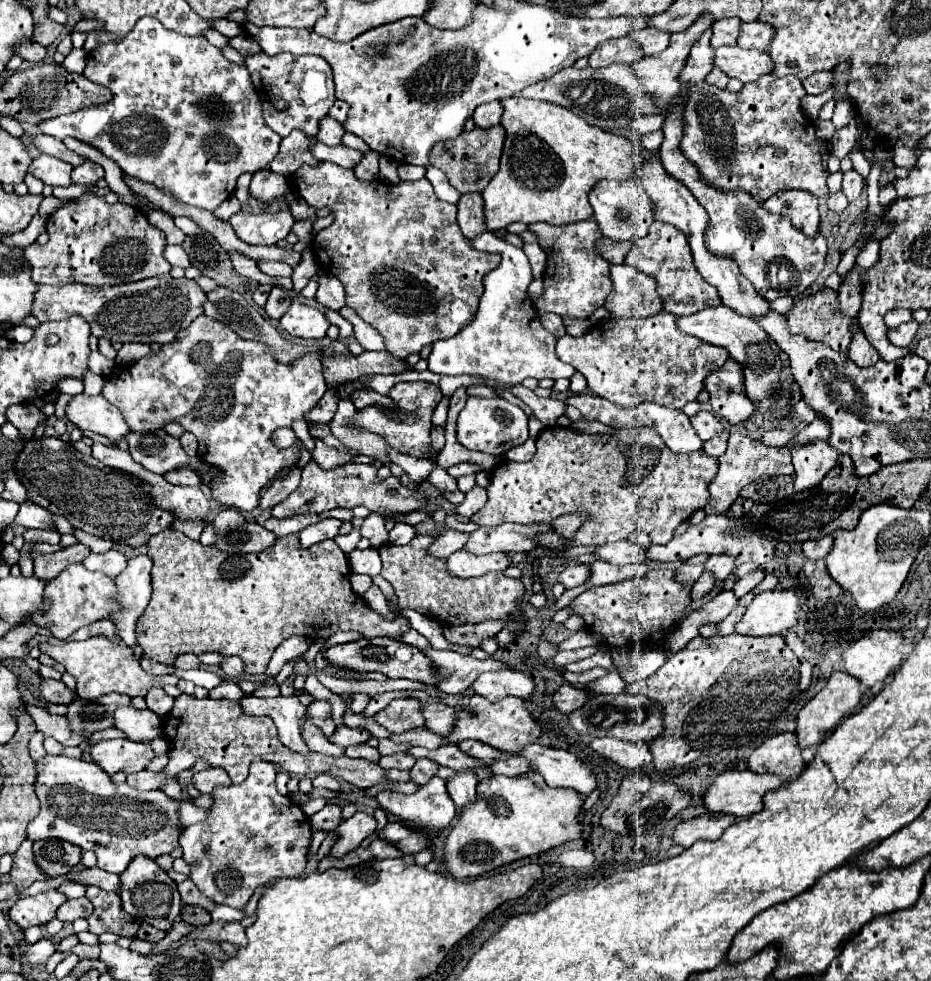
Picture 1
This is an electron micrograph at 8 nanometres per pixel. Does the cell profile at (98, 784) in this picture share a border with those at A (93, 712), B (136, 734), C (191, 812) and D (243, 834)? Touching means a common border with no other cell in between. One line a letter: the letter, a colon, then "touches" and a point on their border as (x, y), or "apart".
A: apart
B: apart
C: touches (177, 816)
D: touches (179, 836)

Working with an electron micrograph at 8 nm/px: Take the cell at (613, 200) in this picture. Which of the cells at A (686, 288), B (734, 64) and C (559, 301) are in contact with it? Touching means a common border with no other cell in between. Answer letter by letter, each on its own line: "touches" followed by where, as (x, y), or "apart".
A: touches (647, 232)
B: apart
C: touches (597, 226)

